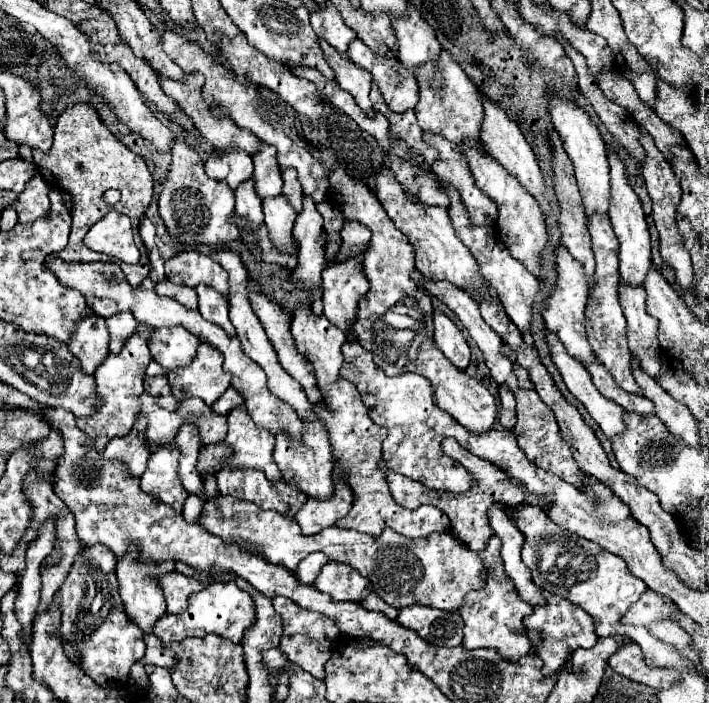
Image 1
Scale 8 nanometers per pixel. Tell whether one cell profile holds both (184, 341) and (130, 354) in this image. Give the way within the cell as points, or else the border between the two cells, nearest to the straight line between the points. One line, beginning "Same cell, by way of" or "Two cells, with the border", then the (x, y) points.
Two cells, with the border (151, 329), (150, 336), (148, 336), (147, 345), (149, 346), (149, 351), (152, 360)

